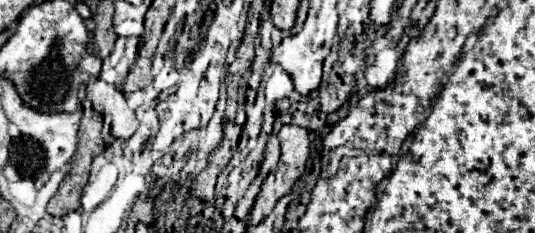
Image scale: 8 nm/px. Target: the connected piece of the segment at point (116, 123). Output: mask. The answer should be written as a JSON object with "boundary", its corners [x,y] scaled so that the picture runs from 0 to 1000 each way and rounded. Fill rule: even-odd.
{"boundary":[[[191,339],[164,356],[164,425],[172,433],[176,476],[193,502],[191,588],[198,622],[217,597],[239,597],[254,562],[254,494],[213,365],[194,356]]]}

